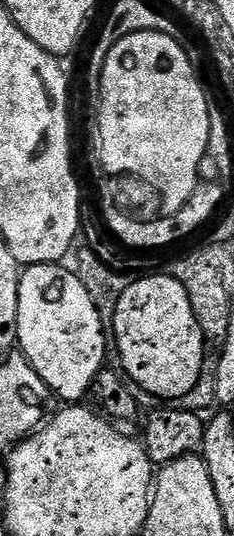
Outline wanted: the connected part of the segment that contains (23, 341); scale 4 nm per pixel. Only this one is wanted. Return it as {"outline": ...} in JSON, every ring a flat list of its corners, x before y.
{"outline":[[50,264,47,266,27,266,20,271,21,283,18,290,18,316,17,316,17,341,20,353,24,354,25,359,31,364,31,368,35,368,35,372,39,372,39,376,48,384,50,391,54,395,57,394,62,398,62,403,77,404,82,401,81,398,90,393,93,389,93,381,95,376,106,365,105,362,105,338,107,342,107,332,103,328,103,324,99,320,99,312,95,308,95,300,91,300,91,292,87,292,87,288,83,284,83,280,72,269,64,270,64,265]]}

